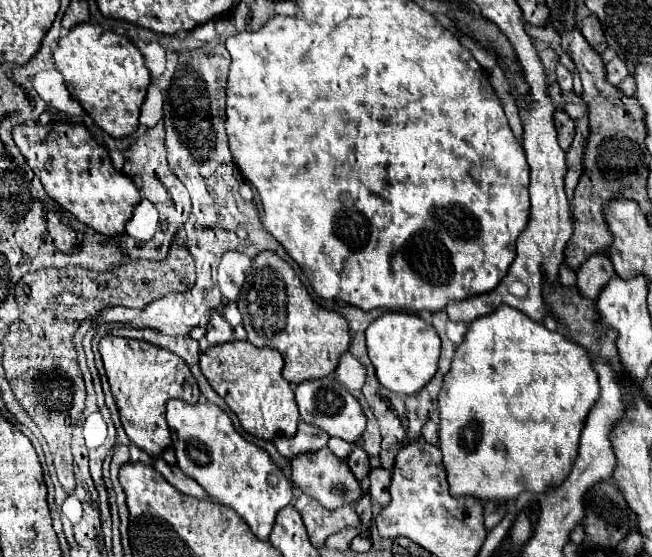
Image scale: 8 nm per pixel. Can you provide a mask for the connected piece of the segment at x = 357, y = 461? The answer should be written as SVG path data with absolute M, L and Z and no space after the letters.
M353 445L353 451L349 453L349 457L345 461L347 461L347 465L353 471L357 481L361 481L369 473L369 469L371 469L369 467L369 455L359 445Z

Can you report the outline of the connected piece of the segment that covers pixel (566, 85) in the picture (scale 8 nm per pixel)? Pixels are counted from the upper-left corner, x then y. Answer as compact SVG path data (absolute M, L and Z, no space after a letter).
M557 65L557 83L559 83L559 87L561 87L565 93L573 89L573 75L571 75L571 71L565 69L563 65Z

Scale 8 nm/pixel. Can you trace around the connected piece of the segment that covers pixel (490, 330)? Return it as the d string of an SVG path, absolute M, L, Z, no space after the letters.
M501 305L497 307L491 315L479 317L475 319L465 335L465 341L457 347L451 369L443 381L441 393L439 393L439 407L441 407L441 421L439 421L439 449L443 453L443 465L447 471L447 481L449 481L449 493L453 497L475 497L479 501L509 501L509 499L517 499L519 493L523 491L535 491L535 493L543 493L549 491L553 487L559 487L567 473L571 471L571 461L575 461L575 453L579 447L579 435L581 429L585 425L585 419L591 411L591 407L595 405L595 401L599 399L599 383L597 383L597 373L591 367L591 359L589 353L569 341L563 333L559 331L549 331L543 325L527 319L521 311Z

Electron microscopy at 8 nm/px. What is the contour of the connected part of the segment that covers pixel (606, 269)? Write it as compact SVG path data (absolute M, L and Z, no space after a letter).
M593 255L587 263L583 263L577 271L577 289L579 293L589 299L597 301L597 295L607 285L607 281L615 275L613 265L607 255Z

